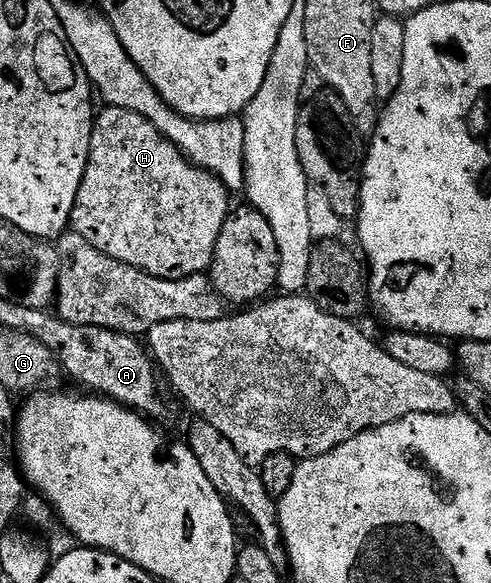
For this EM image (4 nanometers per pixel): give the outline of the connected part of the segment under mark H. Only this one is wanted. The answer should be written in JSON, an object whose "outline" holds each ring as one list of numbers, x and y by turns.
{"outline":[[109,107,103,111,92,125,90,154,82,186,78,186,78,198,74,198,71,231,82,234,102,254,141,268,151,276,181,280,207,273,212,266,218,234,222,234,222,226,230,215,227,186,183,156,142,114]]}

